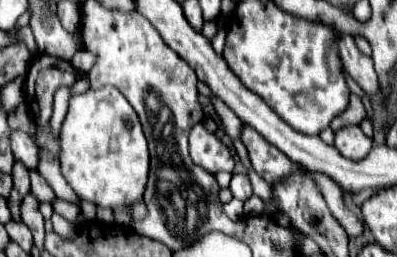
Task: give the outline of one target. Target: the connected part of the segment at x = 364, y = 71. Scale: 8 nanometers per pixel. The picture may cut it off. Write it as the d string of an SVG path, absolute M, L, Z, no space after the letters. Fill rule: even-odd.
M342 35L338 47L340 47L340 57L344 61L344 71L362 87L366 95L380 95L380 83L374 71L374 61L358 51L354 37Z

